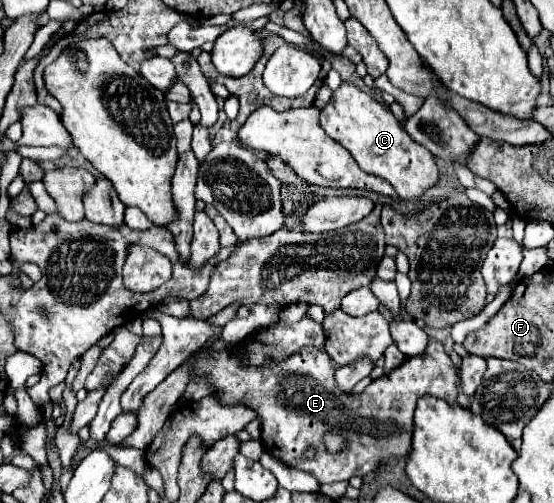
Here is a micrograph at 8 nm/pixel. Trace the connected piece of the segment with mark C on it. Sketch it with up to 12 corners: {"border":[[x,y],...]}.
{"border":[[341,83],[321,127],[405,201],[439,183],[387,105]]}

